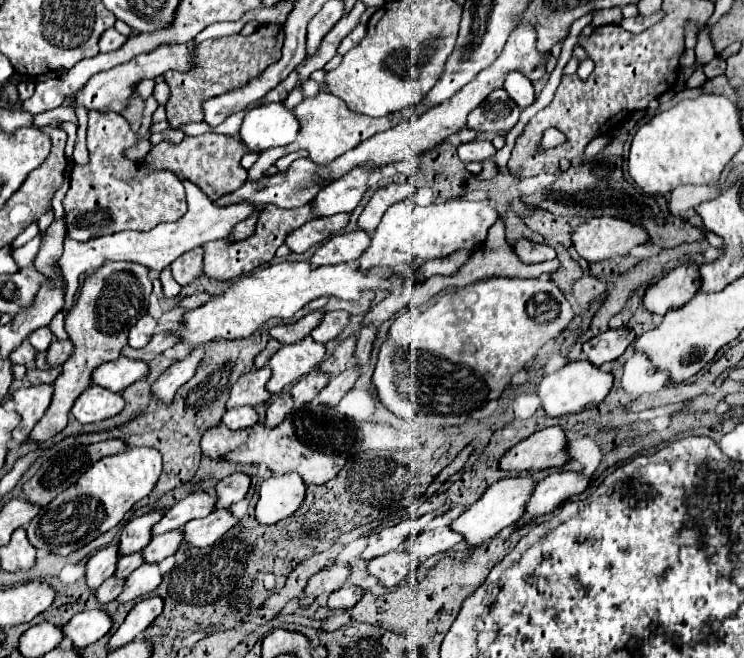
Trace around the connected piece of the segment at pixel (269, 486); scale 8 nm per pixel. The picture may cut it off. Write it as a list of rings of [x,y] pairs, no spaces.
[[[291,472],[267,478],[259,488],[255,518],[259,524],[275,524],[291,516],[305,498],[305,484],[301,476]]]

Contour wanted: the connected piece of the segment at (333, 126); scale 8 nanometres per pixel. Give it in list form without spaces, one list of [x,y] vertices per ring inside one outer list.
[[[319,92],[315,98],[305,98],[299,106],[295,106],[295,116],[299,118],[301,122],[301,132],[297,136],[297,140],[285,148],[273,148],[273,150],[265,150],[265,154],[259,156],[257,164],[253,164],[249,168],[249,174],[247,174],[247,180],[249,182],[257,182],[265,176],[265,172],[285,154],[289,152],[295,152],[295,150],[307,150],[309,152],[309,158],[317,164],[329,164],[333,162],[335,158],[339,158],[341,154],[349,152],[351,148],[355,148],[357,144],[361,144],[363,140],[371,138],[373,134],[377,132],[383,132],[391,126],[395,126],[399,120],[413,120],[413,118],[419,118],[419,110],[417,106],[411,106],[405,110],[405,116],[403,114],[389,114],[389,116],[381,116],[381,118],[369,118],[365,114],[357,114],[353,110],[349,110],[345,106],[345,102],[341,102],[341,98],[329,94],[329,92]]]

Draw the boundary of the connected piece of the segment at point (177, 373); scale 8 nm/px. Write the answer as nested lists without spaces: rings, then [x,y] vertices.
[[[195,346],[189,356],[185,356],[183,360],[177,360],[173,362],[161,376],[159,380],[153,384],[153,394],[159,402],[163,404],[169,404],[175,396],[175,392],[179,390],[179,386],[183,386],[185,382],[189,382],[195,372],[197,372],[197,366],[201,364],[205,356],[205,348],[203,346]]]

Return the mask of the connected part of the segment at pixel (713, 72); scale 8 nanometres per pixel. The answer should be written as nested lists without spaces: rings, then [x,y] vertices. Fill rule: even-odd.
[[[715,57],[708,64],[703,67],[704,73],[708,80],[716,76],[724,74],[726,69],[726,62],[718,57]]]

